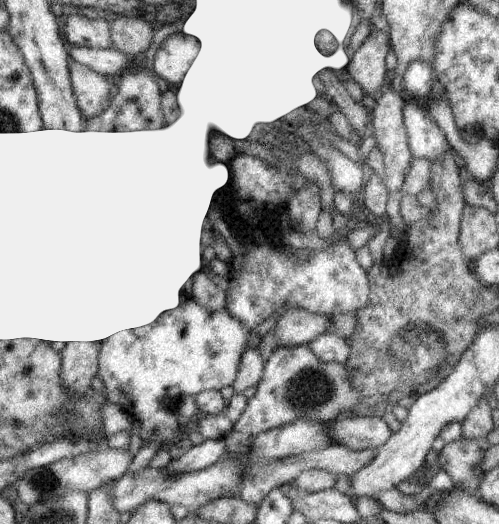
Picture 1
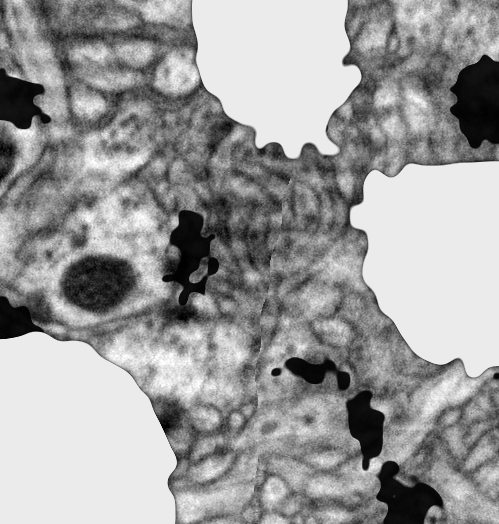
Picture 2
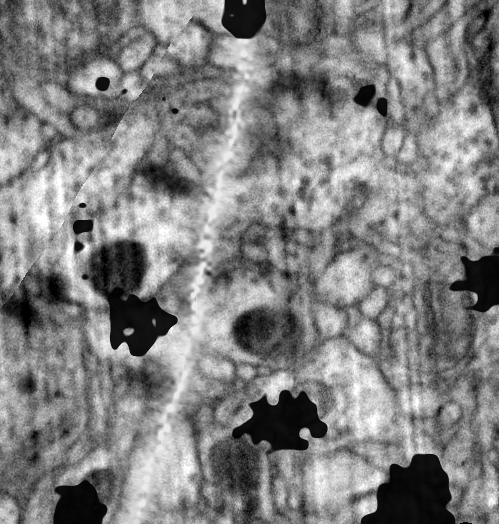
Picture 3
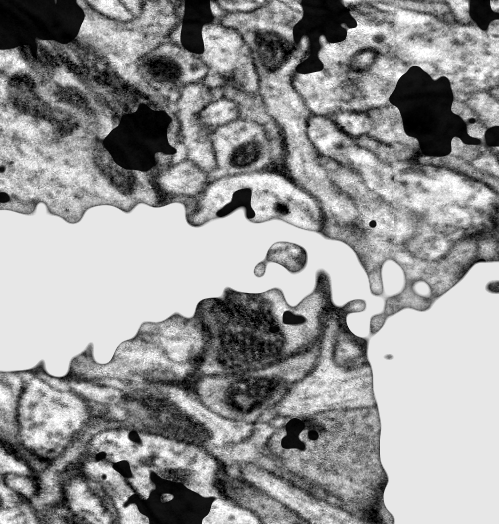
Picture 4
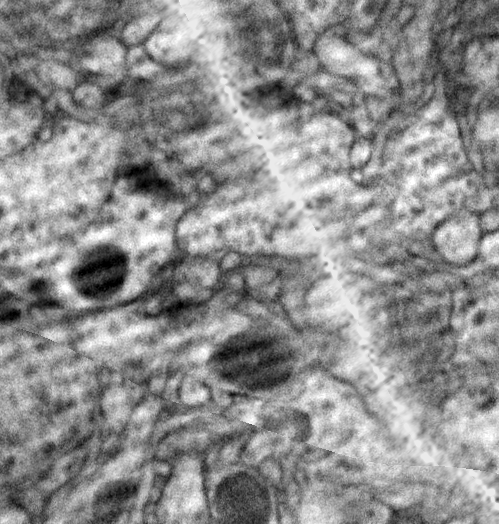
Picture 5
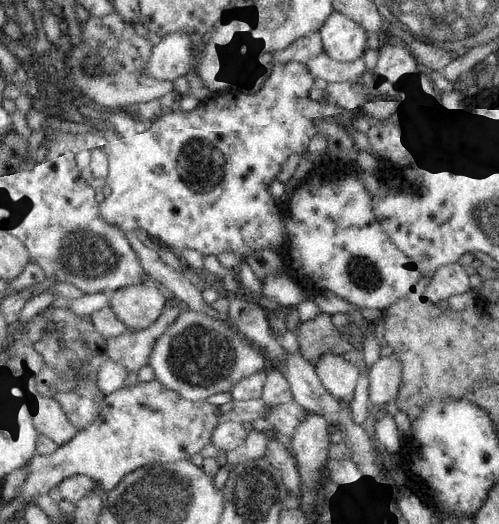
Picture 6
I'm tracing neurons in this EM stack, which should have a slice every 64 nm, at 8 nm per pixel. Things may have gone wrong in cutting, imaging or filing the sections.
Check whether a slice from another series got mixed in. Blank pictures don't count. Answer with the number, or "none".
4

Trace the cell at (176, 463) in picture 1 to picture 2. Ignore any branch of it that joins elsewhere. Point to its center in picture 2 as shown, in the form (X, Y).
(213, 465)

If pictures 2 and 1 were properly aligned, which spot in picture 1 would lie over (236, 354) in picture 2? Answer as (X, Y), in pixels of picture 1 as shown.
(238, 336)

